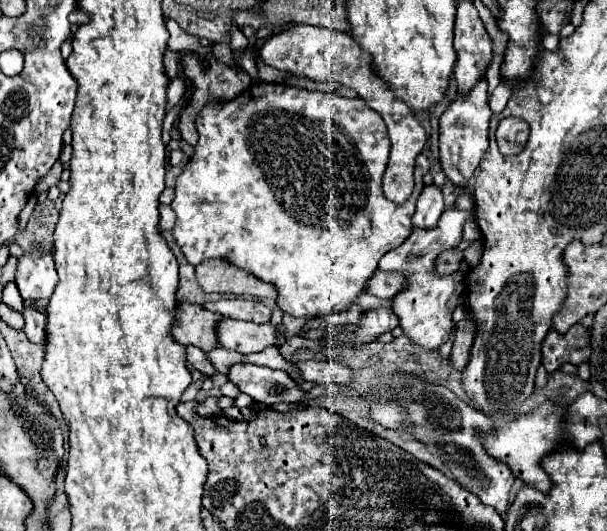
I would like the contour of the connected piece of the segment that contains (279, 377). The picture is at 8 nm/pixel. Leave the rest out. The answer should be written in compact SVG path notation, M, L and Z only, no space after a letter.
M233 365L229 369L229 381L239 385L239 389L251 395L257 403L275 405L275 403L297 403L307 397L285 371L275 371L259 365Z

